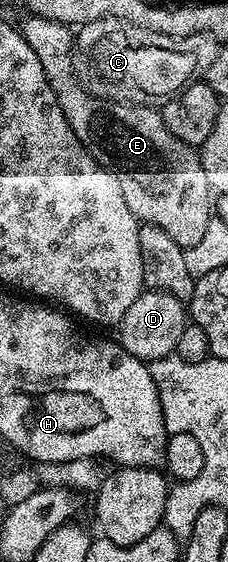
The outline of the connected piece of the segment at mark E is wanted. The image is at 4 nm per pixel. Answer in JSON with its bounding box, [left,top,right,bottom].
[20,16,212,247]

